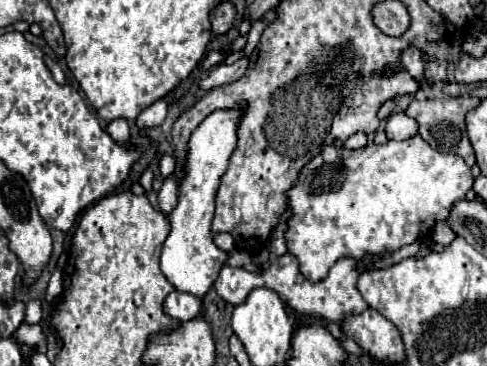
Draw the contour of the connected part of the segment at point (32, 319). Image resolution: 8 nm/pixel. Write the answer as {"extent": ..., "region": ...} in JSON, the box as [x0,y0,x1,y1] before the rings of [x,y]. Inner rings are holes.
{"extent":[25,301,41,325],"region":[[[29,301],[27,311],[25,311],[25,321],[29,325],[35,325],[41,321],[41,301]]]}

